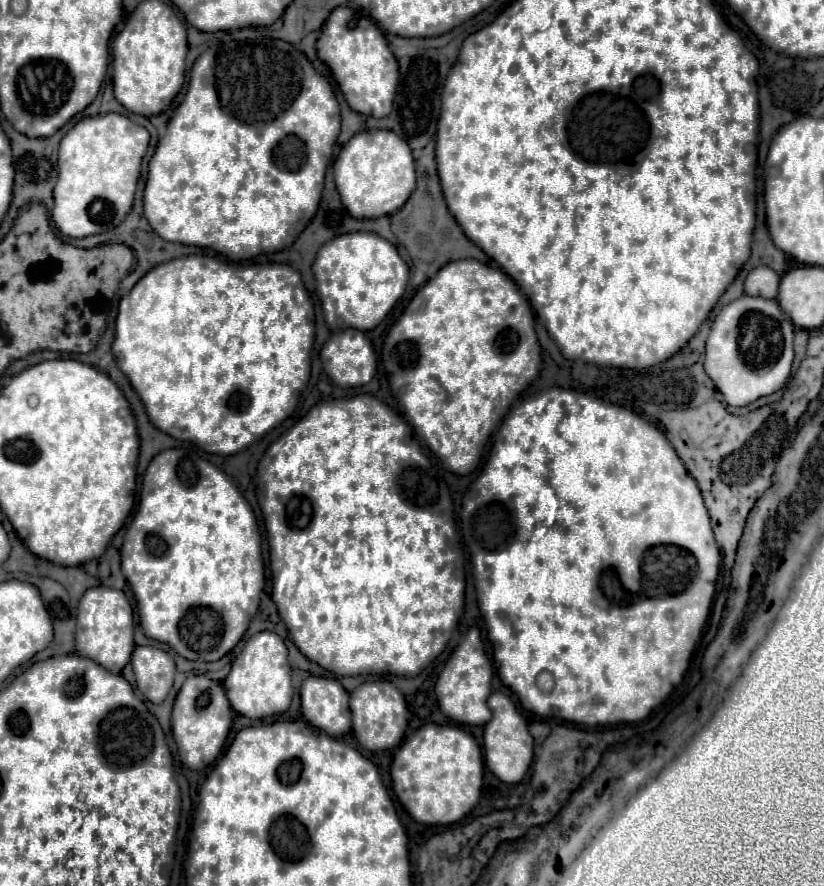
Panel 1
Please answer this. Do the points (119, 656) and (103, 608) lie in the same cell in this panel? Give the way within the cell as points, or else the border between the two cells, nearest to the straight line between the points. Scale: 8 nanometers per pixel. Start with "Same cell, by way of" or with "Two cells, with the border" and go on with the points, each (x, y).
Same cell, by way of (111, 659), (109, 645), (103, 633)

